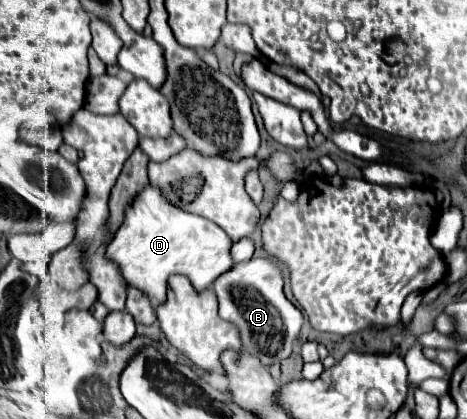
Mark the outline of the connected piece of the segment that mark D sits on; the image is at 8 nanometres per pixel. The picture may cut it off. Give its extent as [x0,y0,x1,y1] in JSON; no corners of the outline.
[106,185,234,303]

